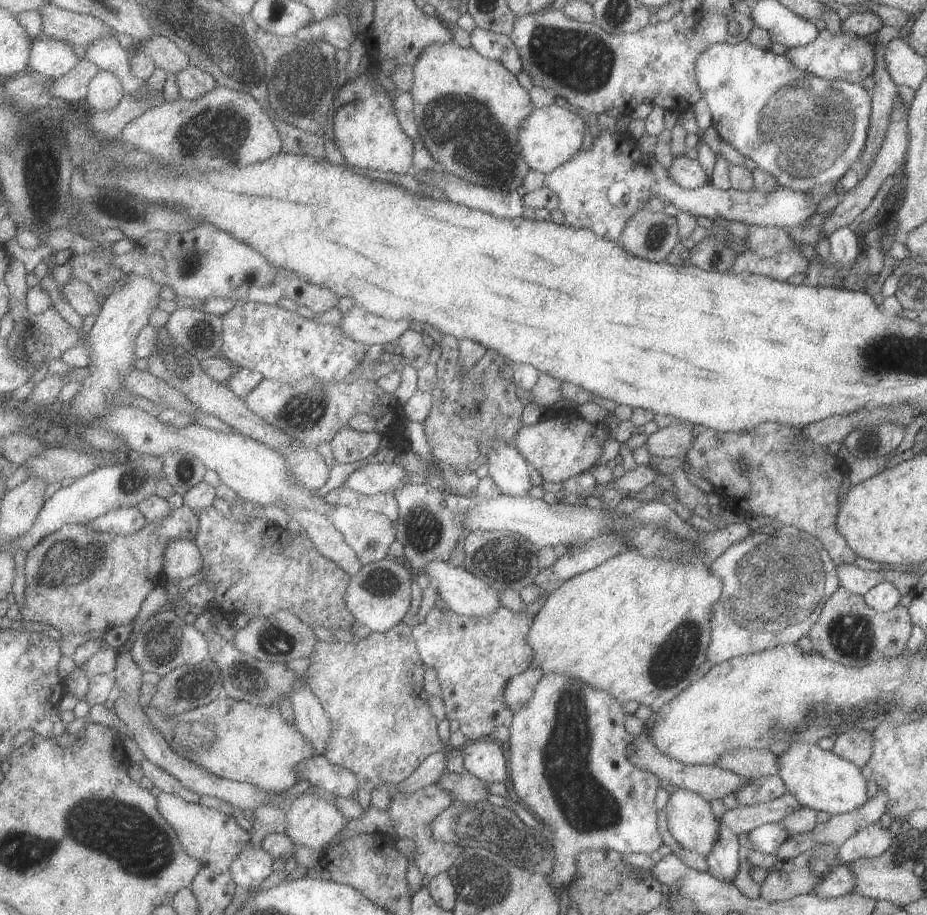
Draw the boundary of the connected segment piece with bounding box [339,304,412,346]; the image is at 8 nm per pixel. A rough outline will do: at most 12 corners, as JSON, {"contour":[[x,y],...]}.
{"contour":[[355,304],[339,324],[361,343],[388,344],[412,321],[375,315]]}

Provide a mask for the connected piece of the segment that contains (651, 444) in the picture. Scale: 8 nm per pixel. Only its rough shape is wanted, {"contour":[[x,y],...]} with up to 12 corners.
{"contour":[[673,420],[650,434],[650,456],[685,459],[694,424]]}

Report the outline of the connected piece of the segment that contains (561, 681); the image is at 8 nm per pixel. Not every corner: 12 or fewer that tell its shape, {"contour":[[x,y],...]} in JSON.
{"contour":[[552,672],[511,776],[569,891],[586,850],[656,855],[663,780],[622,701]]}

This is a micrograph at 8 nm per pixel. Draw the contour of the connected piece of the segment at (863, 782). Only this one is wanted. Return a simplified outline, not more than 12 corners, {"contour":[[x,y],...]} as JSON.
{"contour":[[792,742],[779,775],[800,804],[830,815],[868,800],[862,769]]}

